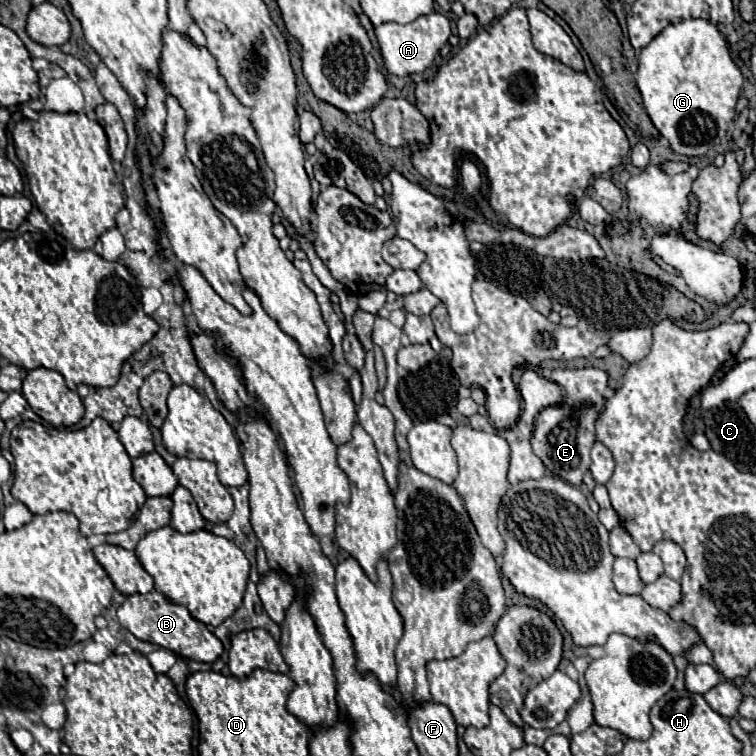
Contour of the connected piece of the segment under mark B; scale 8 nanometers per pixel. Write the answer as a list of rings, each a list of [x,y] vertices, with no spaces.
[[[151,591],[145,595],[139,593],[129,595],[125,603],[117,609],[117,617],[121,627],[129,629],[137,639],[169,649],[181,657],[203,661],[203,663],[215,663],[223,653],[223,643],[207,629],[205,623],[197,621],[183,605],[169,601],[159,591]]]

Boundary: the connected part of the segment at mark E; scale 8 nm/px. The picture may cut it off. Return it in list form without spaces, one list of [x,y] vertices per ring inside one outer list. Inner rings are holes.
[[[585,367],[585,369],[553,369],[547,375],[555,381],[563,391],[563,403],[545,407],[535,417],[535,431],[533,431],[533,451],[541,457],[547,471],[567,479],[573,485],[583,483],[583,473],[589,469],[591,459],[589,451],[595,443],[595,421],[605,405],[605,389],[607,389],[607,373],[603,369]]]

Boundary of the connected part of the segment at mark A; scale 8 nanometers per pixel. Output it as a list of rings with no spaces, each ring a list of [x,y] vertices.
[[[429,13],[413,23],[399,25],[399,23],[383,23],[375,29],[381,55],[385,61],[385,67],[389,73],[403,77],[403,75],[413,75],[413,73],[423,73],[435,59],[435,55],[441,51],[441,47],[447,43],[451,35],[451,23],[445,15],[441,13]]]

